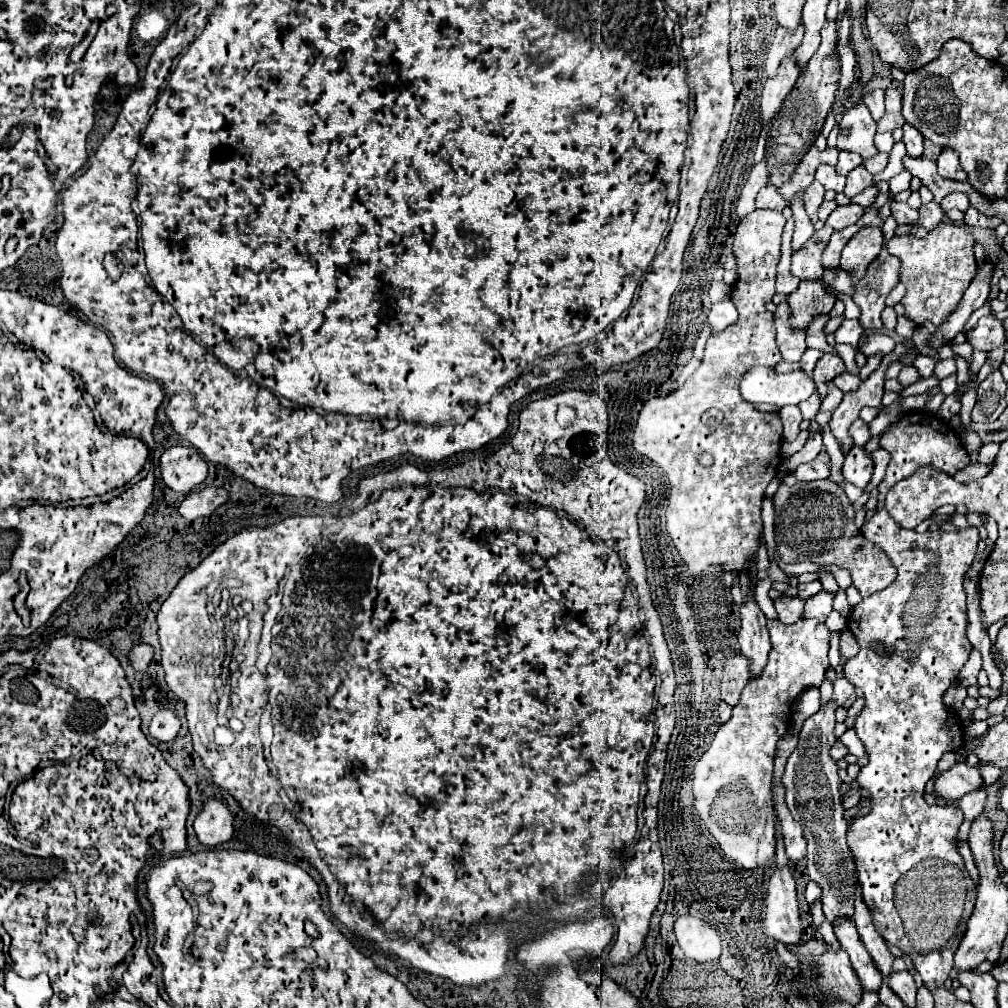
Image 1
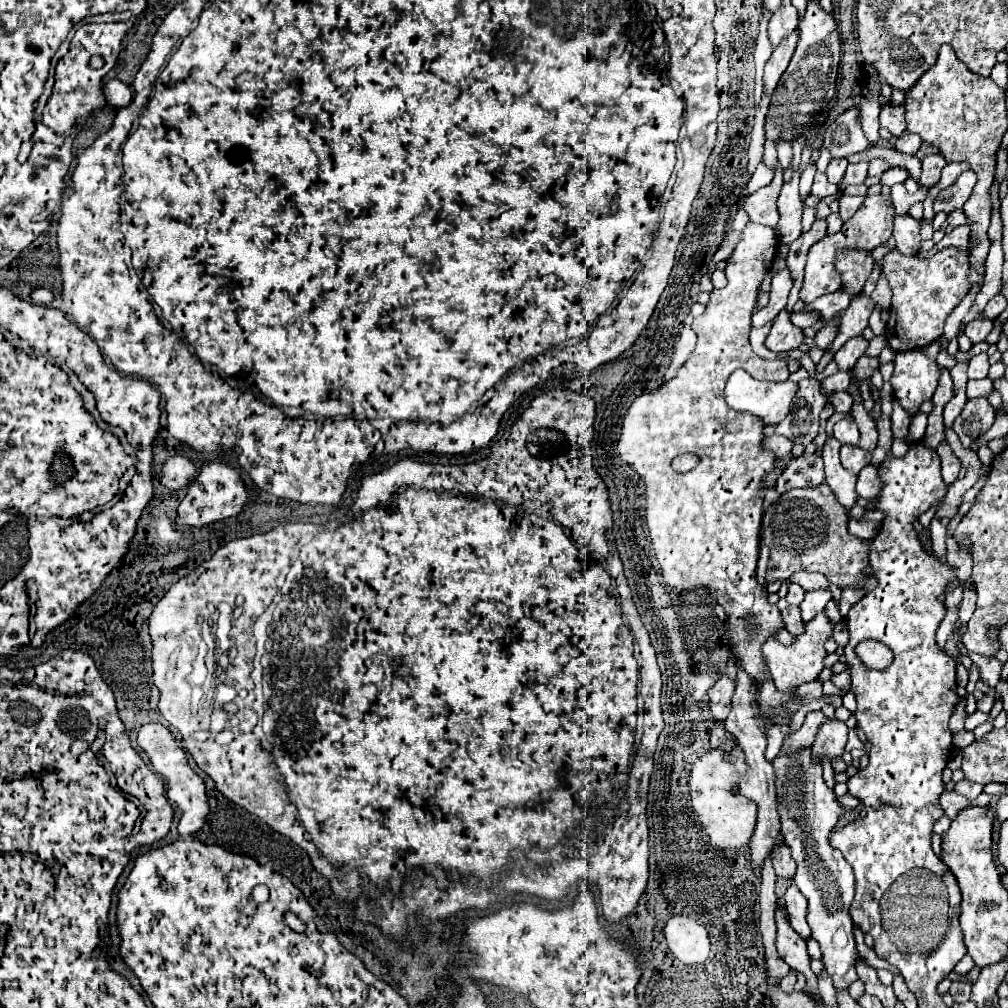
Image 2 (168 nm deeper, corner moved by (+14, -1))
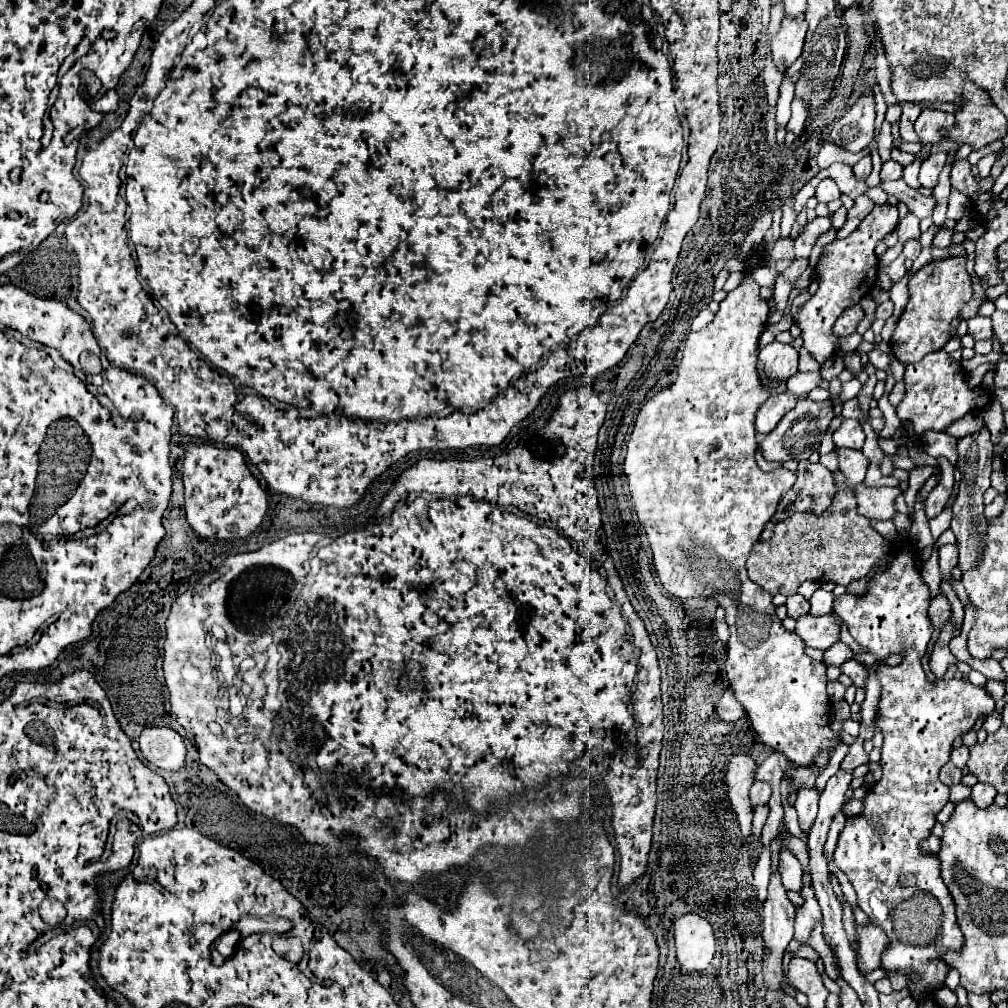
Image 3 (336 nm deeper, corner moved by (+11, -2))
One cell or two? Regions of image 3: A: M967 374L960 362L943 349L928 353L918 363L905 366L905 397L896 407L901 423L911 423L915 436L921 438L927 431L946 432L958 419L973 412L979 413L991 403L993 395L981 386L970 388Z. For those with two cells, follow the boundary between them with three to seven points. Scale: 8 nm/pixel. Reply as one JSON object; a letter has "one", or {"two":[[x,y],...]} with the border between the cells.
{"A":"one"}

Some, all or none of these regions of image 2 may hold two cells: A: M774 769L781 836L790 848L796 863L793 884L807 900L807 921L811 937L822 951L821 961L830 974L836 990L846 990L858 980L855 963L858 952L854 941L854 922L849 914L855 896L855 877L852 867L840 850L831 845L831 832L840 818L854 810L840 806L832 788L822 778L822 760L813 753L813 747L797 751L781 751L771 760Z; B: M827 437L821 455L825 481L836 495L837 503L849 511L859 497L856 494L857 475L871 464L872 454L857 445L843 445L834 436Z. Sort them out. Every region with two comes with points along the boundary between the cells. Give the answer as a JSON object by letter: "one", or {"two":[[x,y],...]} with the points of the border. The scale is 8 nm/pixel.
{"A":"one","B":{"two":[[842,444],[838,450],[840,463],[848,471],[852,471],[856,475]]}}

